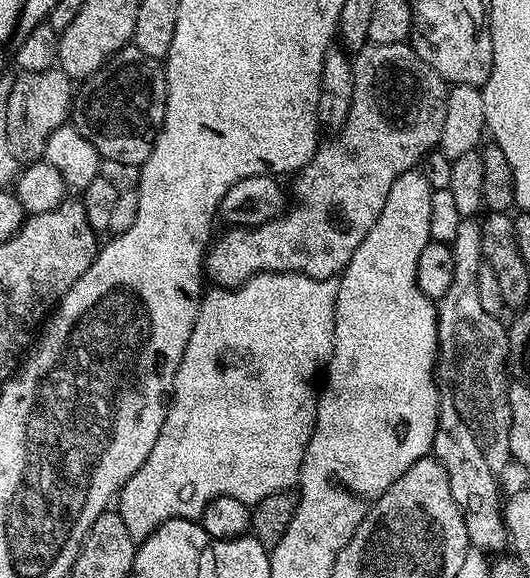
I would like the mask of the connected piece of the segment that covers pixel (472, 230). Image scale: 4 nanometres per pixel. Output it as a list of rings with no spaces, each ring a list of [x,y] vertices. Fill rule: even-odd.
[[[464,218],[460,222],[460,230],[456,230],[456,238],[454,239],[452,247],[454,250],[454,261],[456,262],[456,270],[453,271],[452,273],[452,286],[448,286],[448,294],[444,294],[444,298],[437,305],[437,310],[438,310],[438,359],[436,361],[436,368],[437,368],[437,371],[440,373],[441,379],[444,381],[444,384],[445,384],[444,379],[446,379],[446,384],[448,387],[450,387],[450,388],[447,388],[449,395],[453,396],[454,398],[454,405],[456,406],[456,410],[460,414],[460,418],[464,422],[464,426],[468,426],[468,430],[472,430],[472,434],[476,438],[476,442],[480,442],[480,454],[484,454],[484,459],[488,461],[488,466],[490,467],[490,469],[493,470],[494,473],[502,474],[502,471],[504,471],[505,468],[508,466],[511,467],[511,464],[512,464],[512,457],[510,455],[510,447],[508,446],[508,434],[512,430],[512,406],[508,406],[508,361],[510,358],[510,355],[508,354],[508,338],[506,337],[508,328],[505,323],[501,324],[503,321],[499,319],[499,317],[493,316],[492,314],[487,314],[484,311],[484,305],[480,303],[480,293],[478,293],[478,291],[476,290],[476,278],[480,274],[480,270],[482,269],[482,267],[484,267],[484,257],[482,254],[482,225],[481,223],[479,223],[479,221],[474,218]]]

